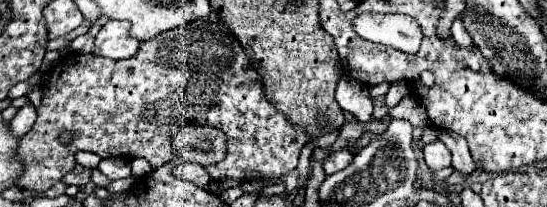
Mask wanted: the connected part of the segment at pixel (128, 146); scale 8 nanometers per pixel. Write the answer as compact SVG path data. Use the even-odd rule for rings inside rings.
M196 21L196 23L188 23L184 27L178 27L176 31L166 31L164 35L158 35L156 39L150 39L150 41L144 41L140 51L132 57L132 59L124 59L124 61L112 61L112 59L106 59L106 57L100 57L100 55L72 55L72 57L66 57L62 59L46 77L44 81L44 87L42 87L42 93L44 93L44 99L42 99L42 105L36 109L38 111L38 119L32 127L32 131L28 131L28 135L24 135L20 139L20 149L18 149L18 155L24 163L24 171L22 171L22 177L16 181L16 185L20 189L34 189L34 191L48 191L50 187L54 187L58 181L62 181L62 177L66 173L70 173L74 169L74 155L76 151L92 151L104 159L104 157L144 157L150 161L150 165L154 169L166 165L172 161L174 157L174 147L172 147L172 141L174 141L174 135L188 123L196 123L196 125L212 125L220 131L224 131L224 135L228 137L226 141L226 157L214 165L206 165L204 169L208 171L208 175L212 179L222 179L222 177L234 177L234 179L272 179L272 177L282 177L286 173L290 173L296 163L298 163L298 155L302 151L302 147L306 145L308 137L302 135L302 131L296 131L292 125L288 125L288 119L284 119L284 115L280 115L270 103L268 99L264 97L262 93L262 85L260 85L260 75L252 69L248 57L244 55L244 49L240 47L240 43L234 39L234 35L228 31L228 27L224 27L224 23L212 23L212 21ZM64 131L72 131L74 133L74 141L70 145L62 145L58 141L58 135L64 133Z

